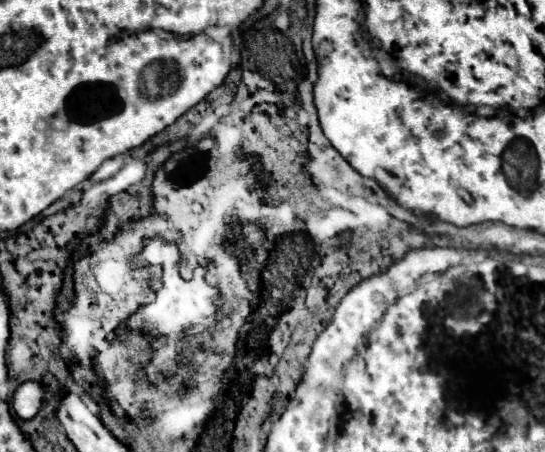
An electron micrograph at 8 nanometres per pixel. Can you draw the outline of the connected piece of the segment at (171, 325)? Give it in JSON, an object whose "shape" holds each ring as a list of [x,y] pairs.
{"shape":[[[149,240],[141,252],[141,258],[147,262],[147,264],[159,264],[163,268],[163,288],[159,290],[157,298],[153,304],[141,308],[131,320],[129,320],[129,326],[137,326],[137,328],[145,328],[151,336],[157,338],[155,342],[155,352],[153,352],[153,358],[147,366],[147,374],[149,374],[149,380],[157,380],[163,372],[171,372],[177,364],[177,334],[181,334],[183,328],[187,328],[189,334],[195,336],[195,342],[201,342],[205,338],[205,332],[215,322],[215,316],[217,308],[213,306],[213,298],[217,294],[215,288],[207,286],[205,280],[203,280],[203,270],[197,268],[193,278],[187,282],[179,276],[177,272],[177,258],[179,258],[179,250],[175,244],[165,244],[161,240]]]}

